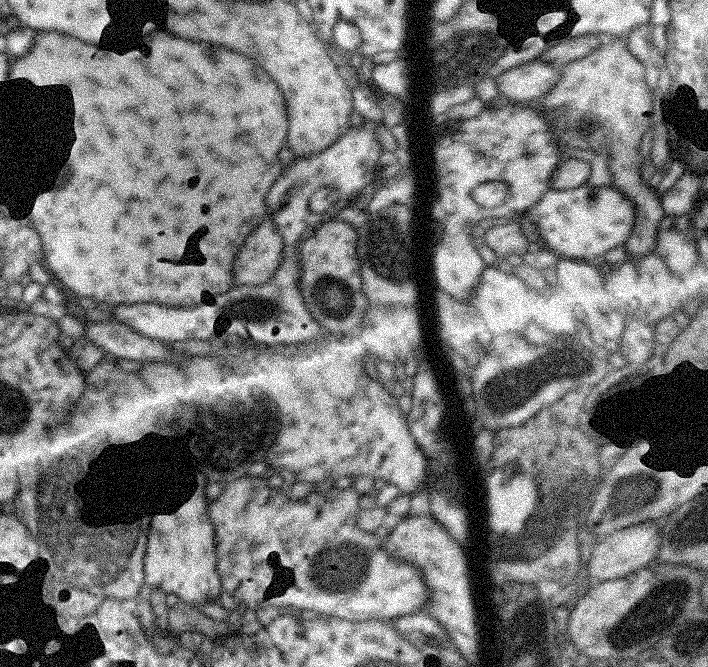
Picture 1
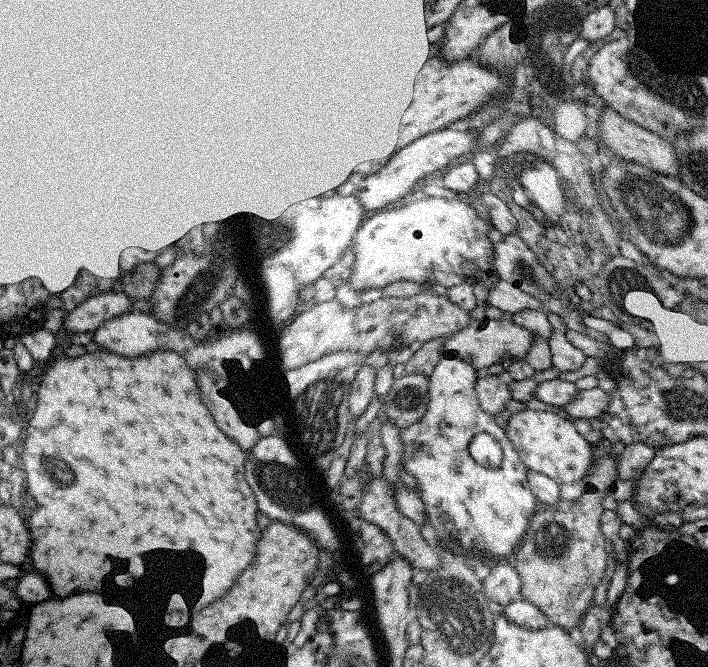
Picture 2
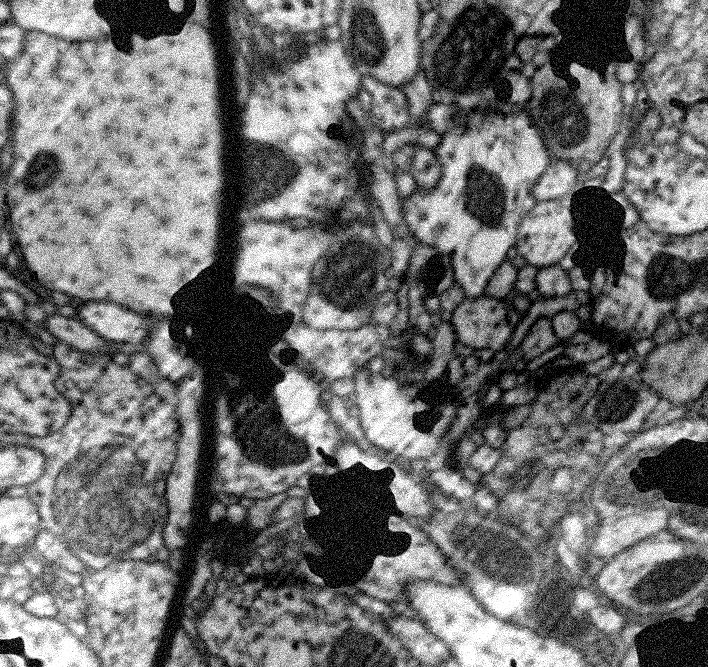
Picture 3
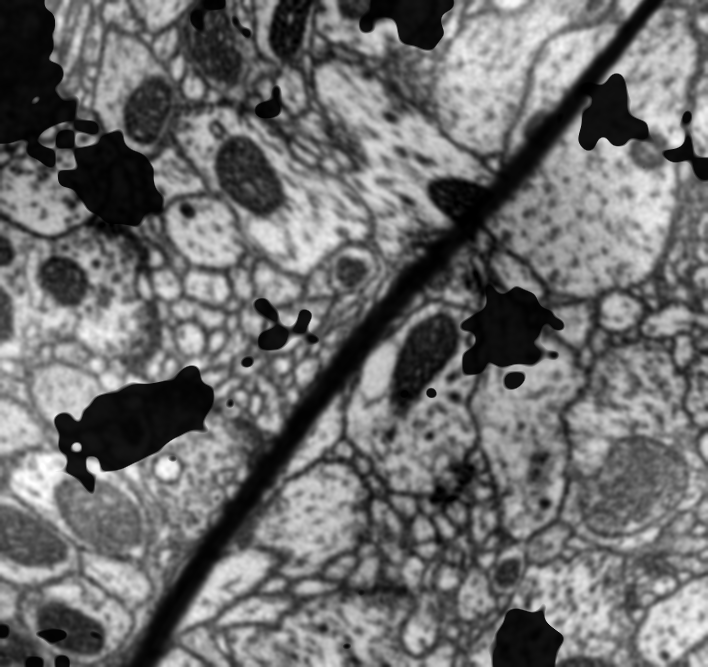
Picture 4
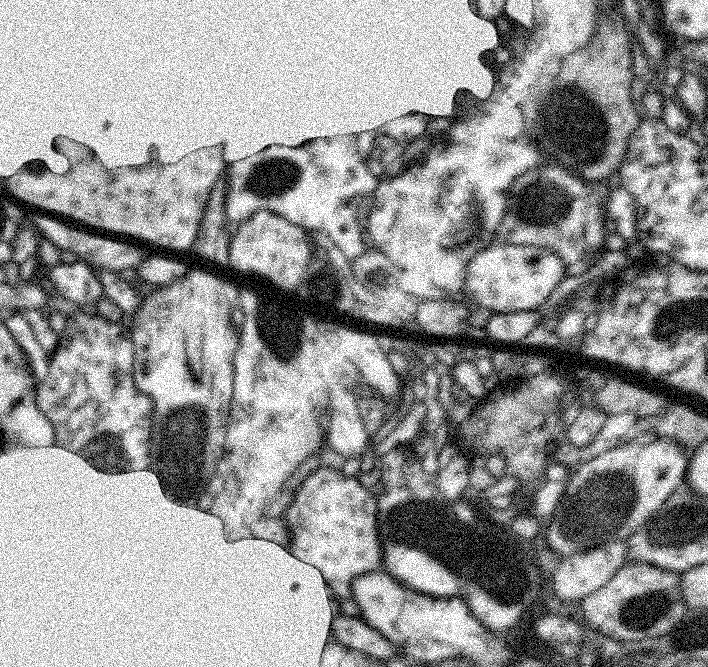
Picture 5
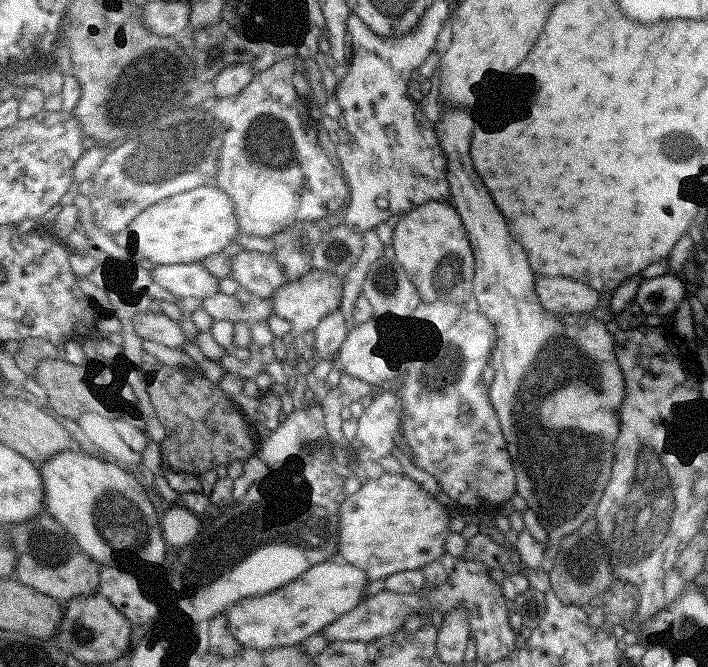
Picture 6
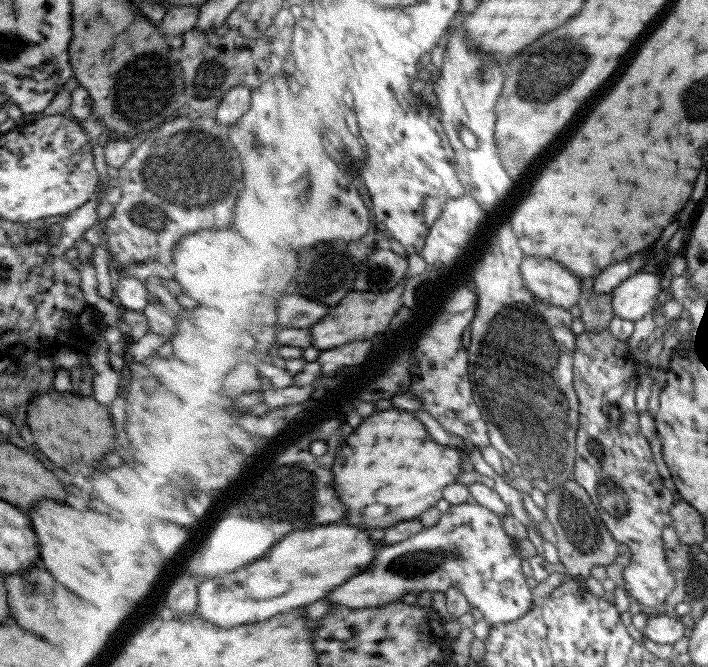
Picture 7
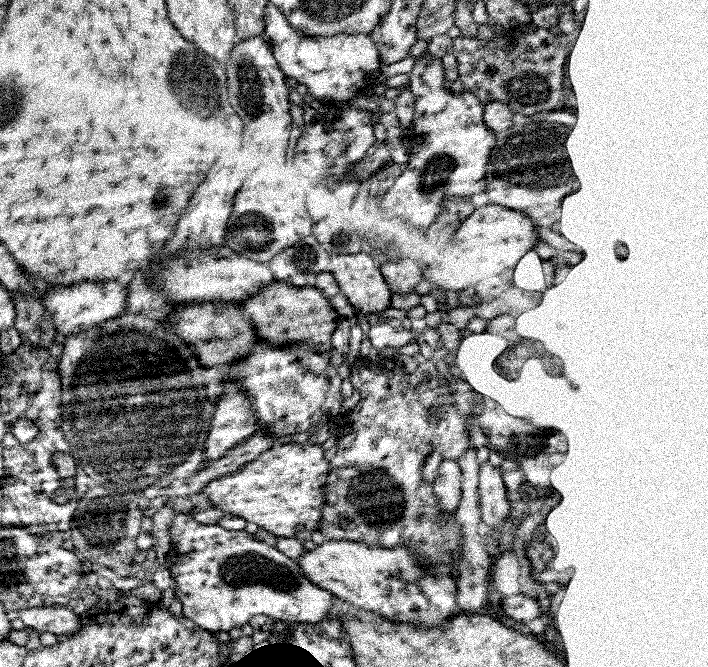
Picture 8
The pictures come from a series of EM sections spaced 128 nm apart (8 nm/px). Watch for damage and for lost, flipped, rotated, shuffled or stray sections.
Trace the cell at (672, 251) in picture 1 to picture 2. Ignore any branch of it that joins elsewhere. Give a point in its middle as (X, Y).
(631, 463)

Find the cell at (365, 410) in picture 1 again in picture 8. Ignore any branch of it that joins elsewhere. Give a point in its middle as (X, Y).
(222, 337)

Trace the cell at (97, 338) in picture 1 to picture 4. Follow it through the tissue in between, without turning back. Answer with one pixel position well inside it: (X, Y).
(660, 325)

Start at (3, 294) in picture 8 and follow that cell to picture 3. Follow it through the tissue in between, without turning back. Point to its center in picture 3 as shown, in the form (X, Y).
(111, 323)

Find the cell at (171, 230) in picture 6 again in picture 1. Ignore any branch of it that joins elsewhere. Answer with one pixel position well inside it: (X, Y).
(578, 224)

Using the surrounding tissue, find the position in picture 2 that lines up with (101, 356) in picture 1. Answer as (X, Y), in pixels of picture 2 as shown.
(105, 286)

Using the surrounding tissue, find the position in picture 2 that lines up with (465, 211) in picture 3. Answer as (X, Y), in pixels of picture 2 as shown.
(431, 454)

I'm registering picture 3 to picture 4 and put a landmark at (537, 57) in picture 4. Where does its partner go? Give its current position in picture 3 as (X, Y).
(199, 21)

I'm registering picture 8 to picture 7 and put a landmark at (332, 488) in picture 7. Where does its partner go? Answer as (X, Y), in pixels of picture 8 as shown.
(350, 506)

